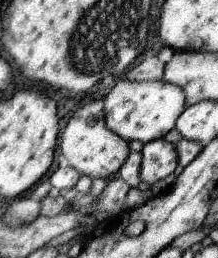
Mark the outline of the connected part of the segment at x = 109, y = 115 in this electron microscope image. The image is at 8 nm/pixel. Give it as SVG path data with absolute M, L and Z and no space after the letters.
M117 79L111 92L105 96L104 117L107 128L129 143L139 140L147 144L152 140L163 139L175 128L177 119L186 109L186 96L182 88L161 81L137 82Z

